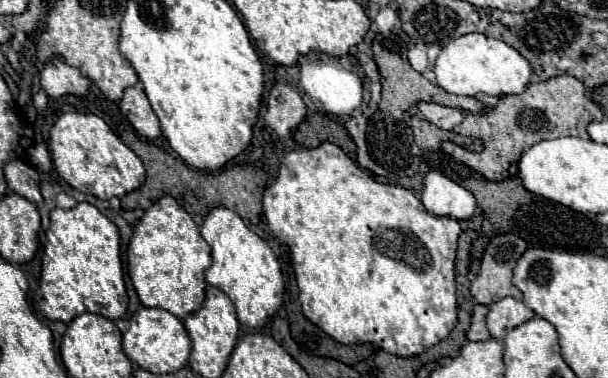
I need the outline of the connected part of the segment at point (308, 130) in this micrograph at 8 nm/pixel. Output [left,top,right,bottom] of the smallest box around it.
[294,113,356,159]

